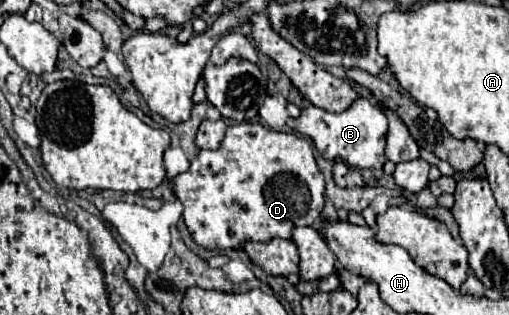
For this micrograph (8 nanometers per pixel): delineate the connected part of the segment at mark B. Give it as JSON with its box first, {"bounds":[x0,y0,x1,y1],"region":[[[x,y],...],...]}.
{"bounds":[287,97,387,169],"region":[[[359,97],[351,103],[349,109],[341,113],[331,113],[317,109],[313,105],[305,107],[297,119],[287,119],[287,125],[301,135],[313,139],[315,149],[323,159],[335,161],[341,159],[355,169],[381,169],[385,163],[385,137],[387,137],[387,117],[371,101]]]}

